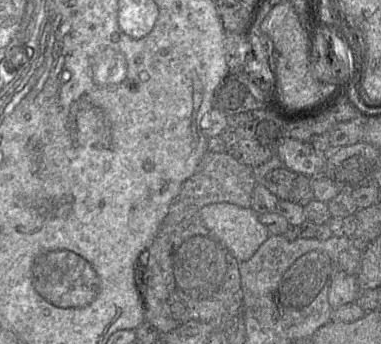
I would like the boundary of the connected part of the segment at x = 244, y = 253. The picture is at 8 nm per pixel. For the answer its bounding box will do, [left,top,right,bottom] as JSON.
[200,202,270,261]

